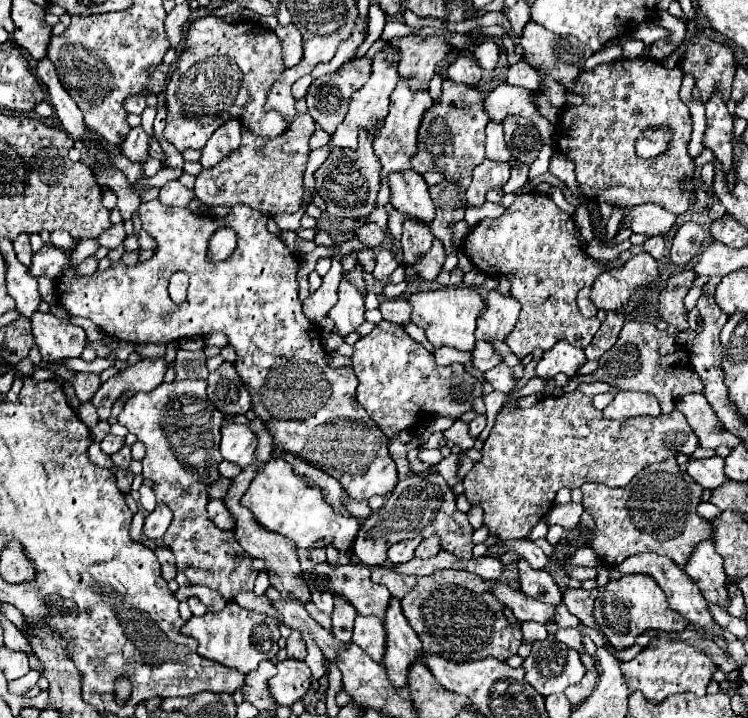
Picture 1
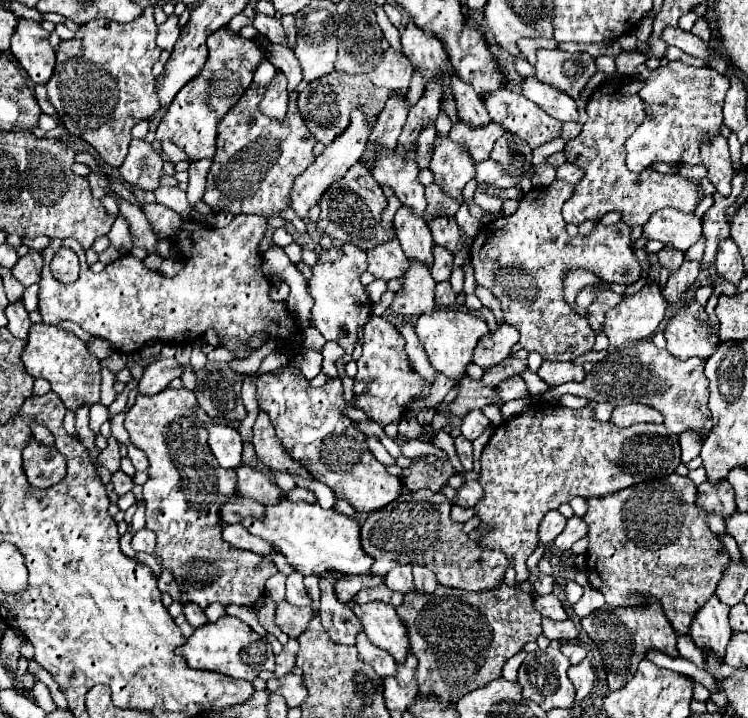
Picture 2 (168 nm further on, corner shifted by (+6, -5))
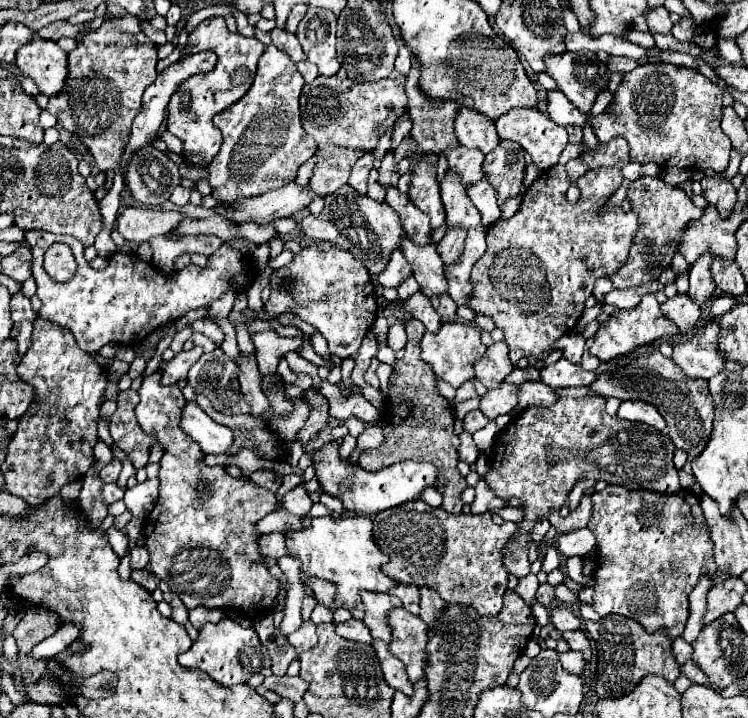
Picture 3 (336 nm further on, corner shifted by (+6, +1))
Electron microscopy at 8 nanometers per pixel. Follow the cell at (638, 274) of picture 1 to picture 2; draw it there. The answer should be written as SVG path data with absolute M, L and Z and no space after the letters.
M653 281L645 283L637 293L625 295L619 305L611 307L605 313L603 331L609 337L609 349L619 349L625 343L633 343L633 341L651 337L659 329L659 325L661 325L661 321L665 317L665 307L667 307L667 301L665 301L663 293L661 293L661 287L657 283L653 283Z

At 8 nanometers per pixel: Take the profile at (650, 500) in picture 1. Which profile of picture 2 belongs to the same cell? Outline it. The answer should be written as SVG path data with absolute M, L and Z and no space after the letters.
M671 473L661 479L641 481L627 489L621 489L605 497L589 497L587 513L583 521L589 527L589 549L587 549L587 567L589 585L605 595L609 605L637 605L639 597L631 597L633 591L641 591L645 597L655 597L673 629L681 635L689 633L689 623L695 611L713 595L729 555L717 535L709 531L705 523L705 513L695 503L695 483L689 477Z

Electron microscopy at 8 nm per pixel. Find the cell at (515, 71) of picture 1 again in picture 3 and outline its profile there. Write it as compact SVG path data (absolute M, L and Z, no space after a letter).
M549 91L549 117L557 123L557 125L579 125L583 127L587 123L587 117L577 113L577 109L573 109L573 103L569 99L563 97L561 91Z

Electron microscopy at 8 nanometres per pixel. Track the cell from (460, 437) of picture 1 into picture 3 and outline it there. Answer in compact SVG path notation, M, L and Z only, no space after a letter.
M463 431L463 433L459 435L459 439L461 439L461 445L457 447L457 455L459 455L459 461L465 461L467 465L473 465L473 463L477 461L479 449L477 449L477 445L475 445L475 441L473 441L471 433Z

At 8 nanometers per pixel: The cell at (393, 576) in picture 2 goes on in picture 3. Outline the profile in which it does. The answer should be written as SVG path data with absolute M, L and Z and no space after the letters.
M397 585L389 591L391 595L399 597L403 601L403 607L413 613L413 615L419 615L419 589L417 587L405 587L405 585Z

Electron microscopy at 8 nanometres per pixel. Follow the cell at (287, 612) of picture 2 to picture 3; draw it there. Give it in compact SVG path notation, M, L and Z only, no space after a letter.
M313 621L303 623L303 625L301 625L295 633L291 633L287 639L289 639L289 643L295 647L297 655L299 655L299 653L305 653L305 651L311 651L311 649L317 645L317 633L315 633Z

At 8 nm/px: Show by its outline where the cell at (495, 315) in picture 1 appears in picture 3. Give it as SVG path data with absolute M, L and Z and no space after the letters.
M493 343L485 355L481 357L481 361L475 365L475 377L487 387L487 389L495 389L499 387L505 377L513 371L513 363L507 357L507 345L501 343Z

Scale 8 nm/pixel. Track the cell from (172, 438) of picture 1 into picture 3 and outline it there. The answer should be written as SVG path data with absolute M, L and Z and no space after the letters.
M155 371L149 377L143 377L139 389L139 405L135 409L139 425L147 433L157 433L157 441L165 447L159 471L159 499L155 509L149 515L149 525L145 527L145 547L149 549L149 567L157 579L165 581L173 593L185 603L187 609L207 607L207 609L235 609L245 611L245 615L257 617L267 613L275 605L279 593L279 581L269 573L259 553L261 533L255 525L267 515L279 509L275 493L265 487L253 485L247 479L231 477L221 465L207 467L203 461L201 449L197 443L187 437L179 427L181 409L185 407L185 397L177 385L161 385L161 371Z

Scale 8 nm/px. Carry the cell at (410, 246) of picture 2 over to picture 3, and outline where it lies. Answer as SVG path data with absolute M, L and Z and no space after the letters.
M403 237L403 255L413 265L413 277L421 287L421 293L431 297L439 297L447 293L447 279L441 265L441 257L437 257L435 245L413 245L407 237Z

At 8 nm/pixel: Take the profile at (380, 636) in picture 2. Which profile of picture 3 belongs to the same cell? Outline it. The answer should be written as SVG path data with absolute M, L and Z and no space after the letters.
M401 607L393 609L389 623L393 629L393 641L389 643L391 653L405 663L411 683L423 679L427 663L427 625Z

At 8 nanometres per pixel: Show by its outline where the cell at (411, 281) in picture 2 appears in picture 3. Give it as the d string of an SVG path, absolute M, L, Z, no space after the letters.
M421 291L415 293L411 299L403 301L403 307L407 313L411 313L413 319L419 319L425 325L425 331L437 333L441 329L441 321L439 321L437 311L431 307L431 301Z

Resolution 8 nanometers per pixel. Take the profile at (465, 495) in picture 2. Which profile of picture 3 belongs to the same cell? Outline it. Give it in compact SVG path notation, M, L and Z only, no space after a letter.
M479 481L477 487L475 487L477 495L475 495L475 501L471 505L471 513L487 513L491 509L503 509L507 507L503 499L499 499L495 495L495 491L485 483L485 481Z

